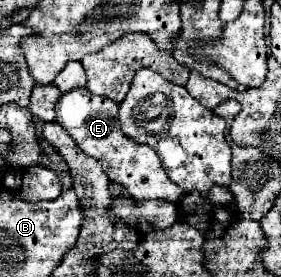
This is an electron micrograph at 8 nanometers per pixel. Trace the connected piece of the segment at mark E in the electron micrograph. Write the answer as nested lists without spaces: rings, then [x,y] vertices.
[[[75,88],[71,92],[61,94],[55,108],[57,108],[55,122],[61,124],[75,142],[79,142],[79,148],[85,154],[93,156],[103,166],[103,172],[109,176],[109,180],[119,182],[123,188],[129,190],[133,198],[167,200],[173,204],[179,202],[179,198],[183,198],[185,192],[179,190],[179,186],[175,186],[167,178],[155,150],[151,150],[149,146],[131,142],[129,138],[123,136],[119,126],[119,104],[103,96],[95,96],[87,88]]]

